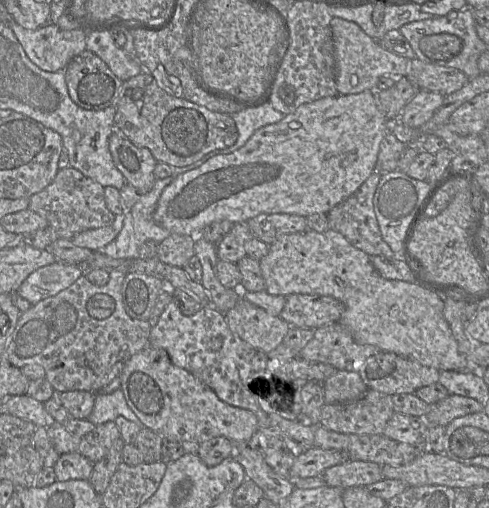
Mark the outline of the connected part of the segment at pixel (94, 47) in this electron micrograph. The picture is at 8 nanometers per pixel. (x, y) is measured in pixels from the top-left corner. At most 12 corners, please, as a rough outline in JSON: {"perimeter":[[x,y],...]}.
{"perimeter":[[111,31],[87,32],[86,49],[121,81],[142,72],[136,56],[116,45]]}

